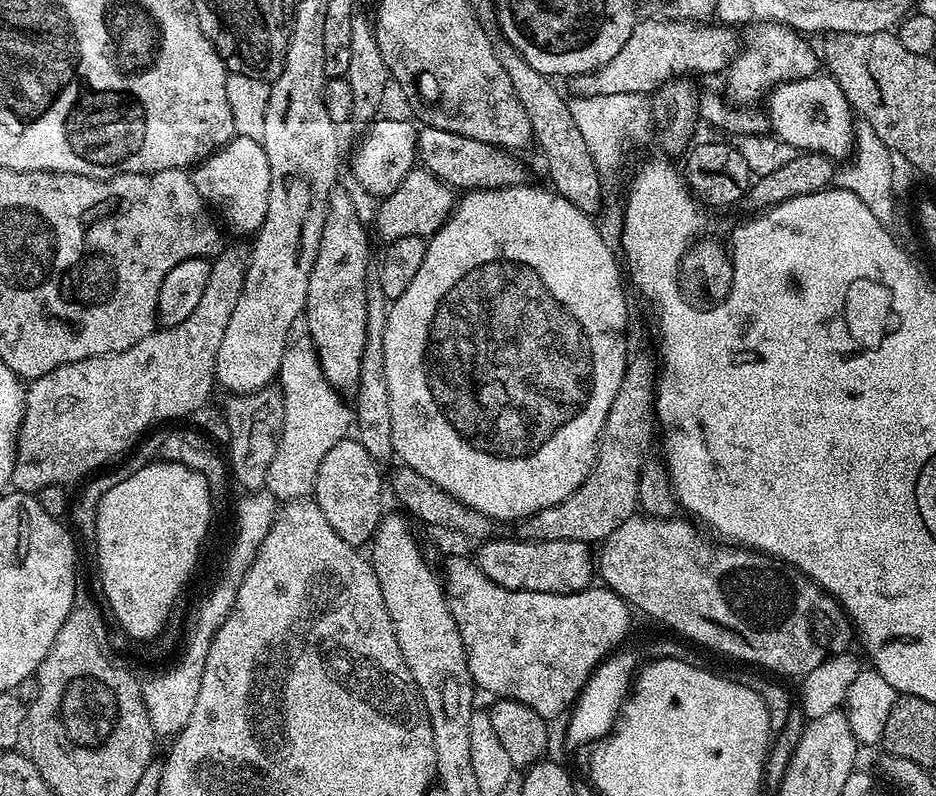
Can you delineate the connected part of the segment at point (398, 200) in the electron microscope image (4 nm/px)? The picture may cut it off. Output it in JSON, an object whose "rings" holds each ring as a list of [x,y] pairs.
{"rings":[[[417,166],[410,174],[406,174],[406,178],[402,178],[398,190],[383,197],[379,204],[380,209],[376,212],[376,232],[381,236],[381,241],[387,242],[411,236],[431,238],[452,215],[454,192],[443,180],[427,172],[423,166]]]}

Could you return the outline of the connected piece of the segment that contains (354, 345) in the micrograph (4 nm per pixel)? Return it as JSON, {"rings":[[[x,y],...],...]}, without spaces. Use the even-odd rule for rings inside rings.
{"rings":[[[340,191],[330,194],[322,243],[310,274],[306,321],[307,335],[316,346],[324,376],[333,388],[352,390],[359,382],[363,348],[367,342],[366,272],[370,259],[368,232],[360,221],[360,212],[355,202]]]}

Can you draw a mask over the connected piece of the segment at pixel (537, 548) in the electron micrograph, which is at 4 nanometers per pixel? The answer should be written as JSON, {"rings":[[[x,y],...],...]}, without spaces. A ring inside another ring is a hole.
{"rings":[[[489,538],[479,545],[480,553],[474,556],[477,564],[498,586],[506,586],[519,592],[581,592],[594,580],[594,552],[587,548],[583,539],[575,540],[496,540]]]}

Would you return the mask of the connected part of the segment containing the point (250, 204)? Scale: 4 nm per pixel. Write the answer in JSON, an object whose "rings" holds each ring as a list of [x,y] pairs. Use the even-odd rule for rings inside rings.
{"rings":[[[233,136],[214,155],[195,165],[191,177],[200,197],[217,213],[220,211],[238,231],[249,234],[259,232],[264,221],[264,207],[268,204],[270,186],[268,159],[264,156],[261,141]]]}

